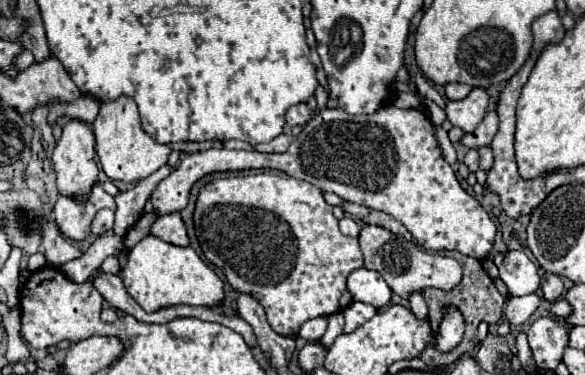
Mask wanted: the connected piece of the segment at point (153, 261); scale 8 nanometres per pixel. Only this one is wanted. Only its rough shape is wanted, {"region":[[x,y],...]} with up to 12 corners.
{"region":[[146,235],[120,279],[146,313],[214,307],[220,277],[192,247]]}

